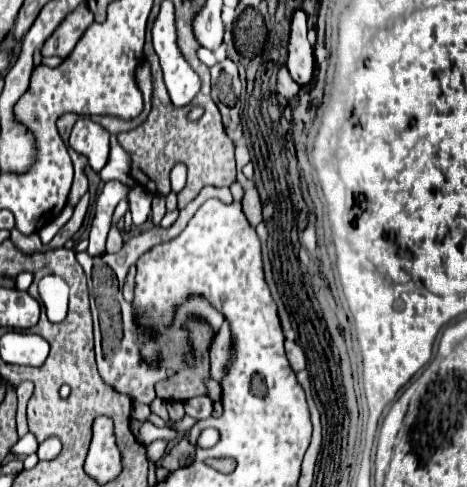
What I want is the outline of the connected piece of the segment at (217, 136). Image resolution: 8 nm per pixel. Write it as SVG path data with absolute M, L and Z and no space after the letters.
M182 27L178 33L178 45L180 53L184 53L184 59L192 65L192 69L198 73L202 87L200 93L196 95L196 103L204 107L204 115L200 121L192 123L186 119L186 113L190 107L174 107L164 81L162 81L162 69L156 59L150 61L152 69L152 111L146 117L142 125L128 133L118 135L118 143L124 147L124 151L130 153L132 157L132 175L138 185L146 187L154 195L168 195L168 173L170 169L178 163L184 161L188 165L188 183L186 187L178 193L178 209L186 207L206 185L212 187L230 187L232 181L236 181L236 163L234 163L234 145L226 137L222 121L220 121L220 111L210 99L210 69L198 61L196 49L198 43L192 35L190 27Z

